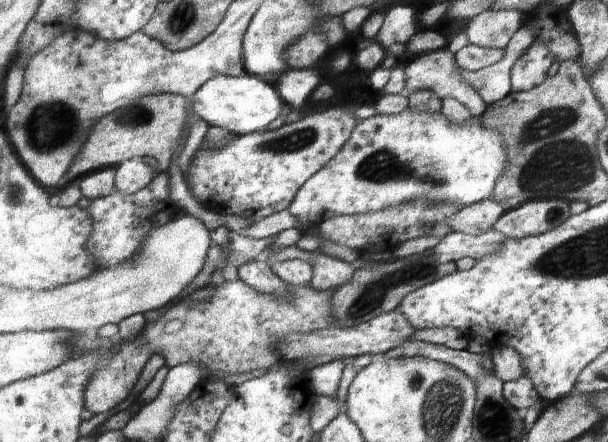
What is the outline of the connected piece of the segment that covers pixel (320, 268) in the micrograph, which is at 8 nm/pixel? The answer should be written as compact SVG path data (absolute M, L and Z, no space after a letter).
M321 251L316 253L311 266L313 276L309 283L316 291L334 292L352 279L354 270L350 263L322 254Z

